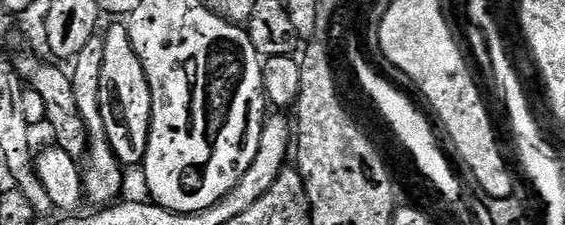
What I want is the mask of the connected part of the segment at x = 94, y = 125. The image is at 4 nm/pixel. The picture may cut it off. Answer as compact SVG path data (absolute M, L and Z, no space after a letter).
M97 36L86 43L86 48L82 48L82 52L78 52L78 56L74 59L70 66L72 75L72 83L74 84L74 100L78 100L78 112L82 114L82 120L88 129L88 150L84 153L82 159L82 169L80 172L80 185L82 194L85 199L88 198L93 202L93 207L103 208L109 204L115 203L121 197L120 189L124 186L125 167L114 156L114 152L108 143L106 136L106 128L102 124L102 116L100 115L100 81L102 80L102 52L104 51L103 37Z

